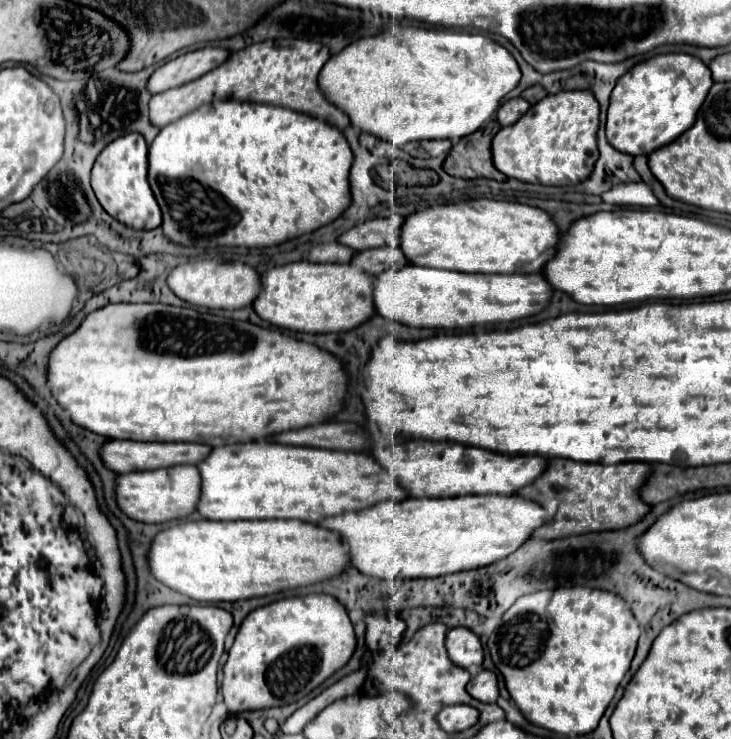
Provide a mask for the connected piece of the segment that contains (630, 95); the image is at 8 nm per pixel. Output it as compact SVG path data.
M659 54L635 64L613 88L607 112L607 140L613 148L631 156L649 156L653 150L671 144L681 132L693 126L713 78L709 68L689 54Z

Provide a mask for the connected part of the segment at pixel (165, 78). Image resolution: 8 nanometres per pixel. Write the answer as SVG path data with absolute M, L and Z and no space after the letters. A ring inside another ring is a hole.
M211 46L195 52L187 52L157 68L153 76L147 80L147 90L151 94L159 94L159 92L183 86L187 82L193 82L199 76L207 74L209 70L217 68L221 60L227 60L227 56L229 56L227 50L211 48Z

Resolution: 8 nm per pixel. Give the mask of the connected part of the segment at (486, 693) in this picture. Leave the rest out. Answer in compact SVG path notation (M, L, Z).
M481 668L481 672L469 680L467 692L481 702L495 702L499 698L499 686L497 686L495 672Z

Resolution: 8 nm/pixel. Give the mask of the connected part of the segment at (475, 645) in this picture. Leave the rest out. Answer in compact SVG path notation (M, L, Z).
M453 628L447 632L447 652L453 664L461 668L483 664L483 646L475 632L469 628Z

